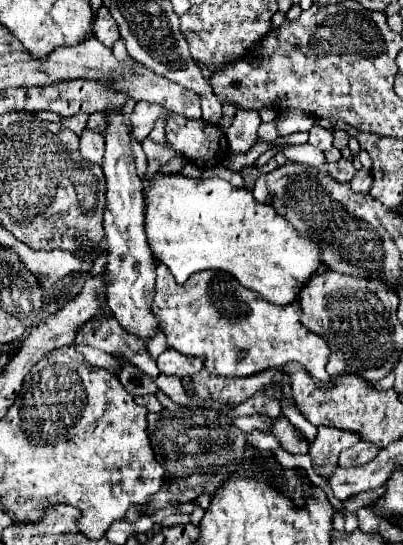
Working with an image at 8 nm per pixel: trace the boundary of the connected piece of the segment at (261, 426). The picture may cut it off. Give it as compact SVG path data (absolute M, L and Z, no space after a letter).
M244 416L244 418L224 418L226 422L232 422L236 428L250 432L250 430L262 430L262 432L270 432L270 418L268 416Z

